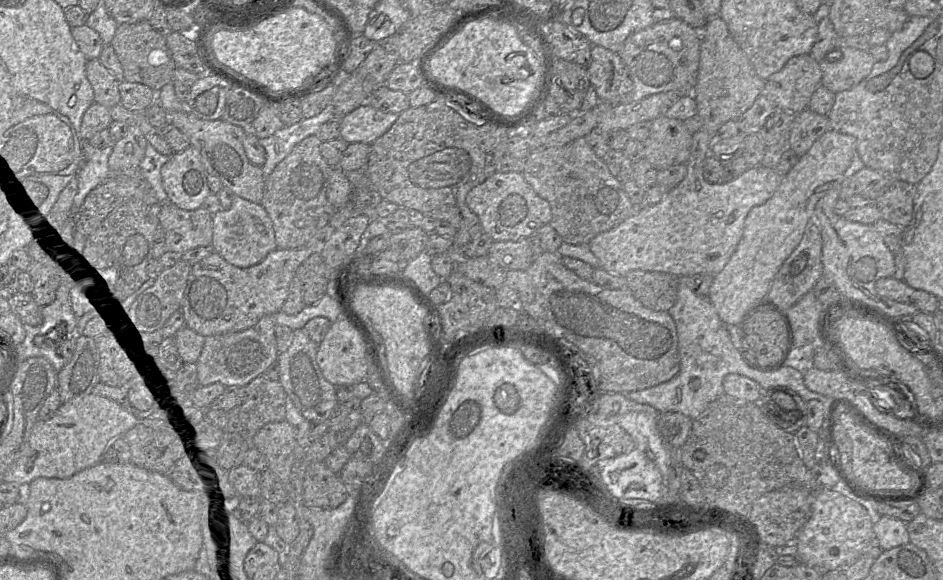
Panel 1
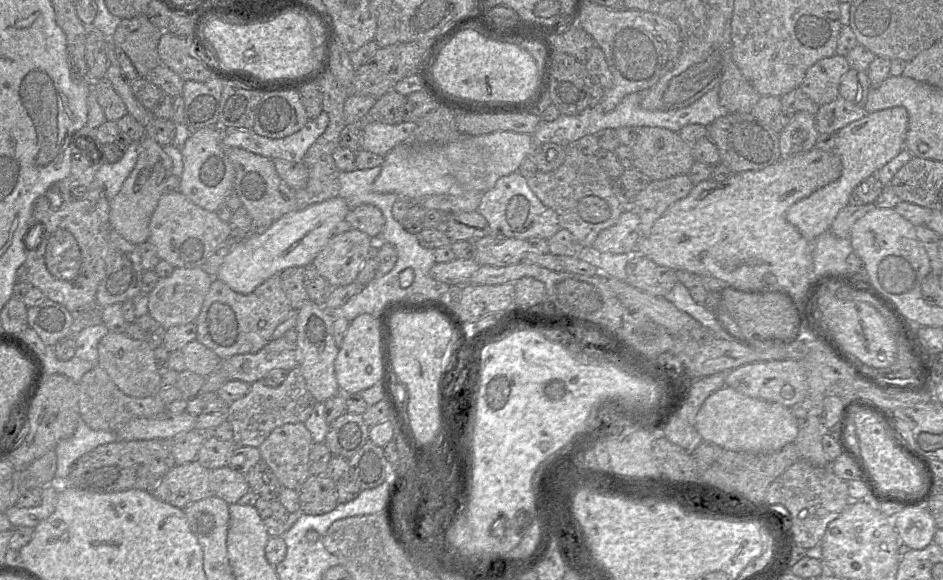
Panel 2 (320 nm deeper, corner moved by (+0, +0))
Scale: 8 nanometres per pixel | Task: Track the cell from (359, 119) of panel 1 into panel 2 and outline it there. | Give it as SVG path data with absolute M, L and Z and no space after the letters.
M365 121L361 125L361 149L385 156L395 146L406 141L415 128L415 122L386 124L376 121Z

